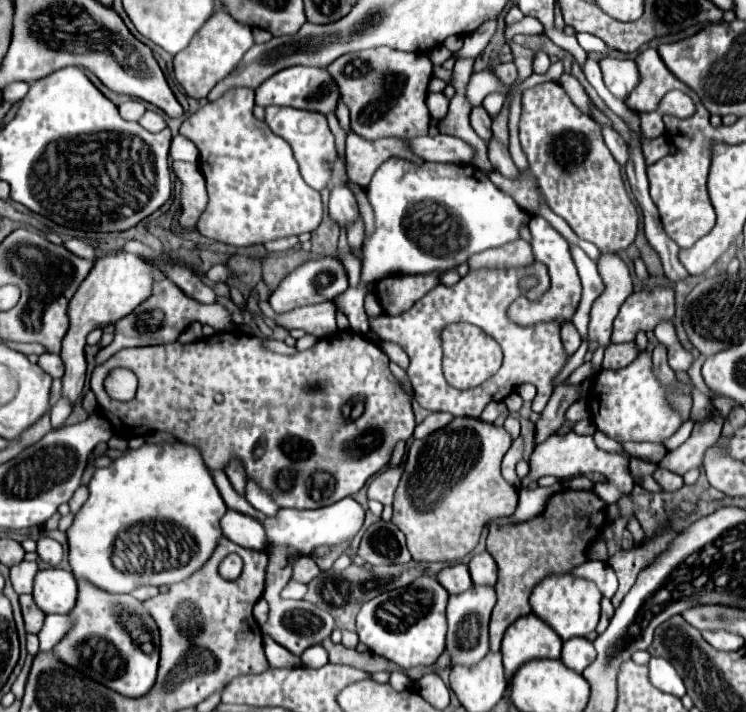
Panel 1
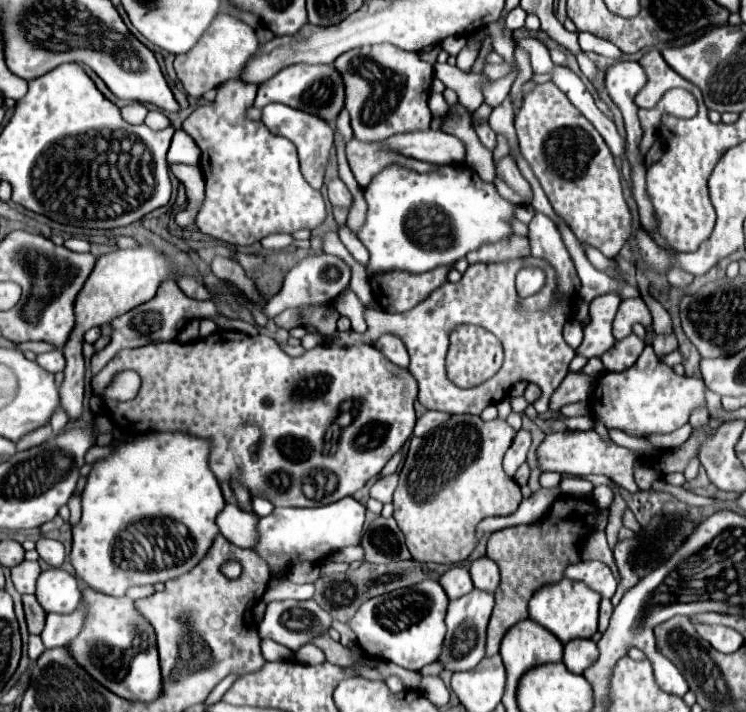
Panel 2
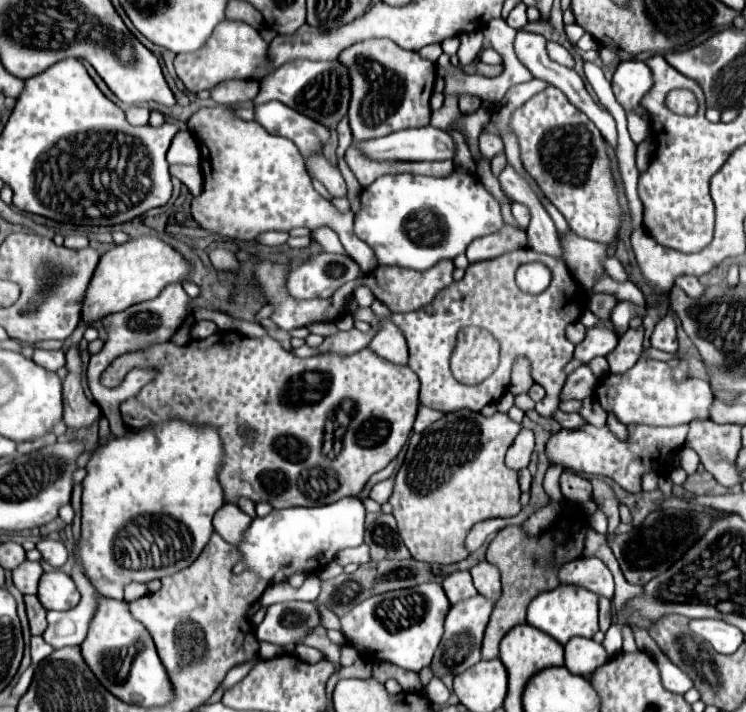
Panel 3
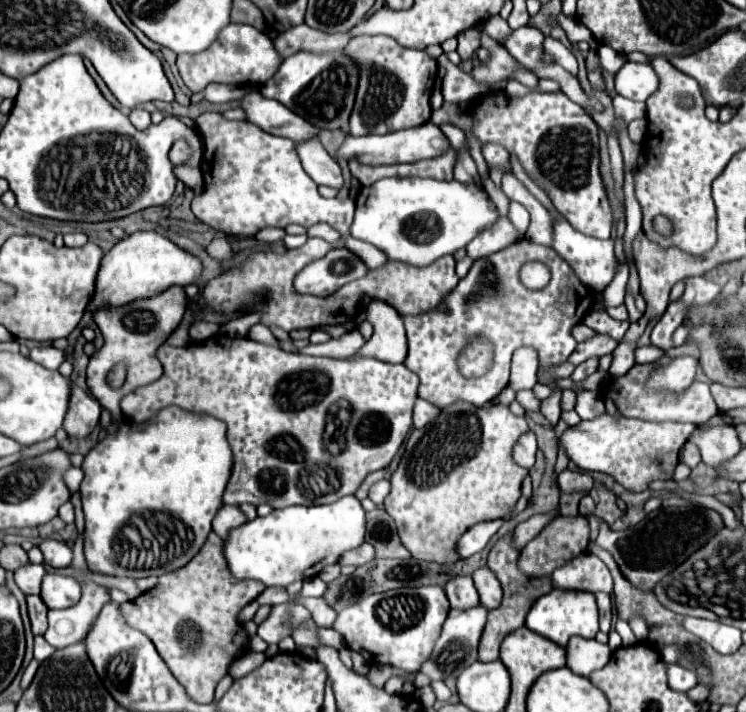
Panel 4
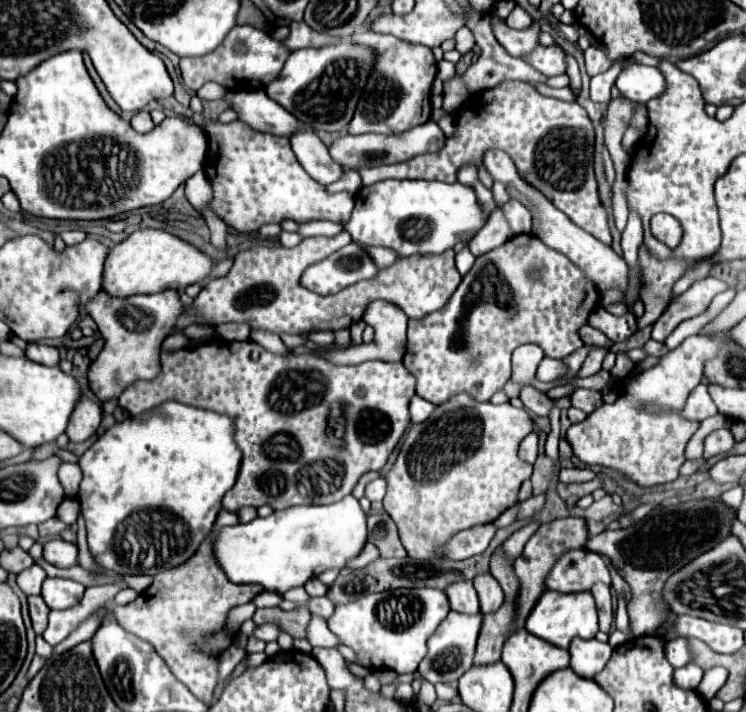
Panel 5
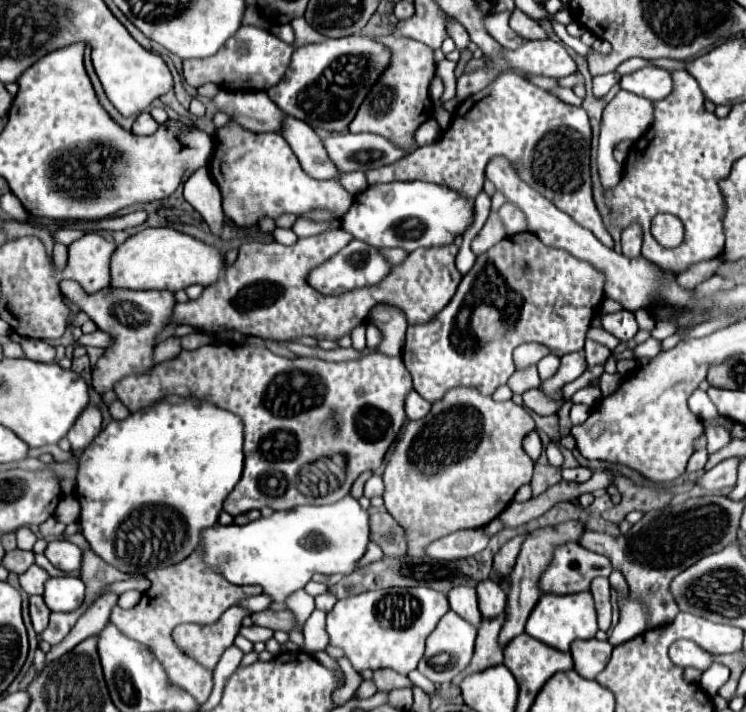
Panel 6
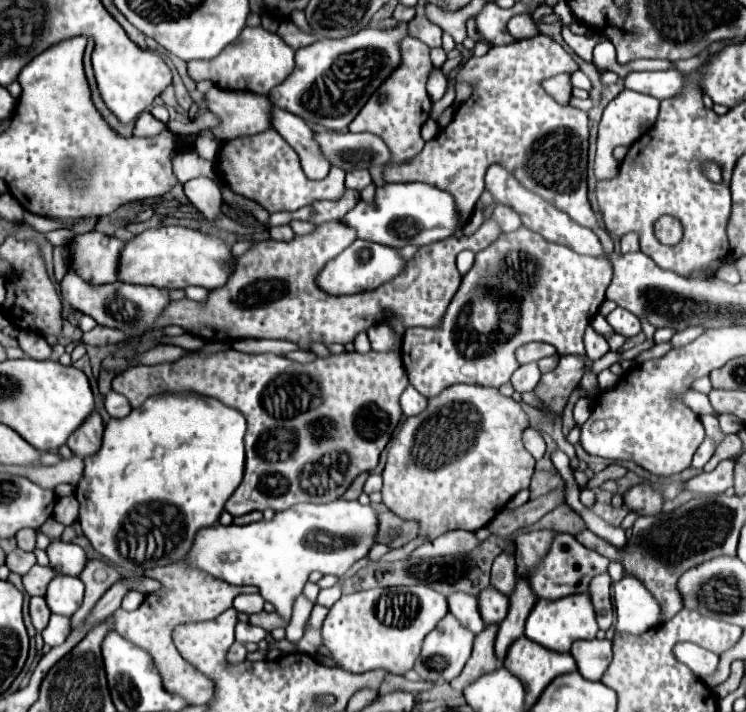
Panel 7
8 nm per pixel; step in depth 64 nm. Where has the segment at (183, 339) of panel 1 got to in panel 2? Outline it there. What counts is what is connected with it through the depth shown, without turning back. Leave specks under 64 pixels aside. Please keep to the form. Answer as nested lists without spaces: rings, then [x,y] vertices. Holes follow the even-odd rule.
[[[193,319],[181,330],[177,339],[180,343],[188,343],[199,338],[200,320]]]

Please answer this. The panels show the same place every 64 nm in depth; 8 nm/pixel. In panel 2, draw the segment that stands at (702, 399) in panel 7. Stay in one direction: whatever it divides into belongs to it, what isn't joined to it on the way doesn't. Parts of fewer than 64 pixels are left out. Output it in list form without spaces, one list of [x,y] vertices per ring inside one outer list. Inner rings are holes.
[[[646,346],[638,362],[624,372],[602,374],[592,390],[590,408],[606,428],[620,428],[630,436],[646,436],[652,432],[672,432],[688,422],[690,414],[706,404],[706,384],[702,378],[678,376],[658,360],[652,346]]]

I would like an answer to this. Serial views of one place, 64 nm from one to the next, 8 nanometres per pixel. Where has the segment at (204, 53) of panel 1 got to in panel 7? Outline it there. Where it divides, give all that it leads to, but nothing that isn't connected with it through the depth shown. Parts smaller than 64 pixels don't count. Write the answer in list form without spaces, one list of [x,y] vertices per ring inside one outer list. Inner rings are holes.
[[[246,28],[238,42],[226,46],[218,58],[188,62],[188,74],[198,80],[210,80],[224,90],[246,90],[266,96],[274,86],[282,84],[294,70],[294,50],[282,42],[278,34],[264,28]]]

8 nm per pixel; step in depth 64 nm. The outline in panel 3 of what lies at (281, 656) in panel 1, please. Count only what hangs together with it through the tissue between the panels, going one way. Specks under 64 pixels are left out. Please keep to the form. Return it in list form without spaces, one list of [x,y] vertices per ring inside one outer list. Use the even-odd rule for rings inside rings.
[[[268,642],[260,644],[260,656],[262,656],[264,660],[276,658],[276,656],[280,656],[280,654],[284,654],[284,652],[286,652],[286,650],[284,650],[282,646],[274,646],[274,644],[268,644]]]

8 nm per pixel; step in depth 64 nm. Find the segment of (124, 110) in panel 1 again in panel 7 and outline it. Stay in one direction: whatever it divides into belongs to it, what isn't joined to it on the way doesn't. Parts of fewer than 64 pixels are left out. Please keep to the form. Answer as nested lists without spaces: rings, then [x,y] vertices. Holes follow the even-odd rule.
[[[144,110],[138,120],[136,120],[136,126],[134,126],[134,136],[140,136],[140,138],[154,138],[158,136],[162,130],[166,130],[168,126],[160,120],[156,120],[148,110]]]

